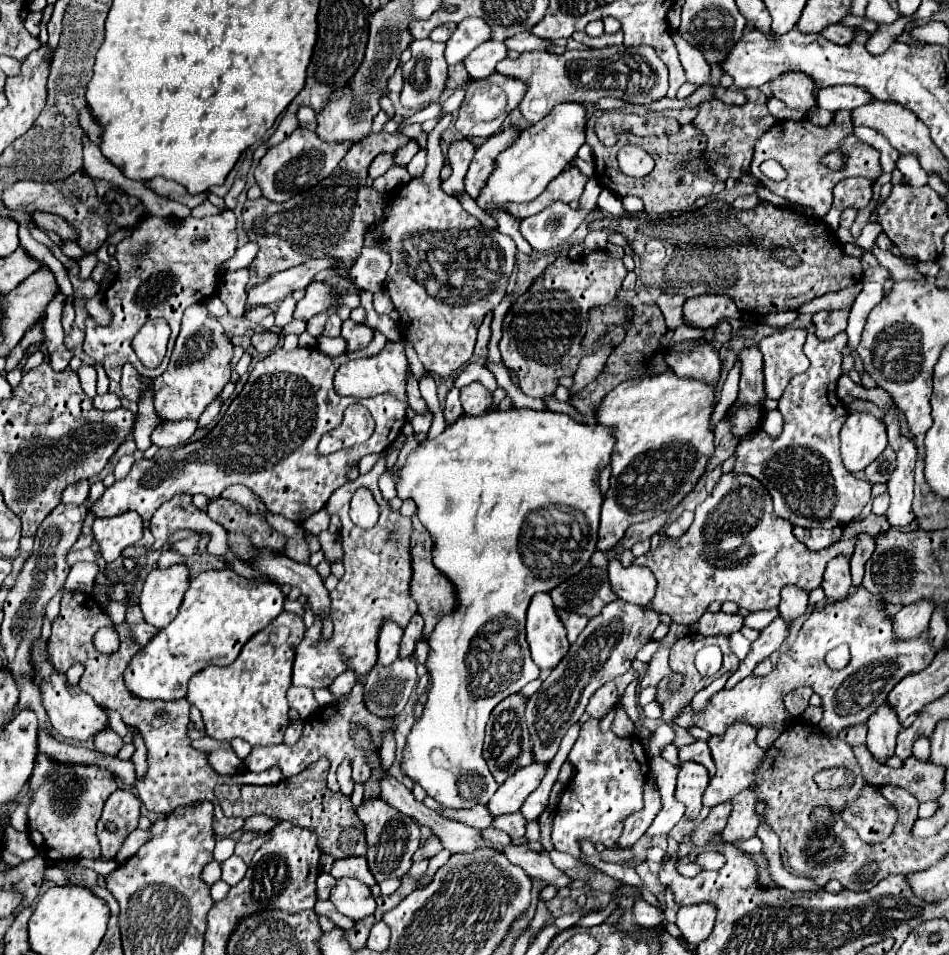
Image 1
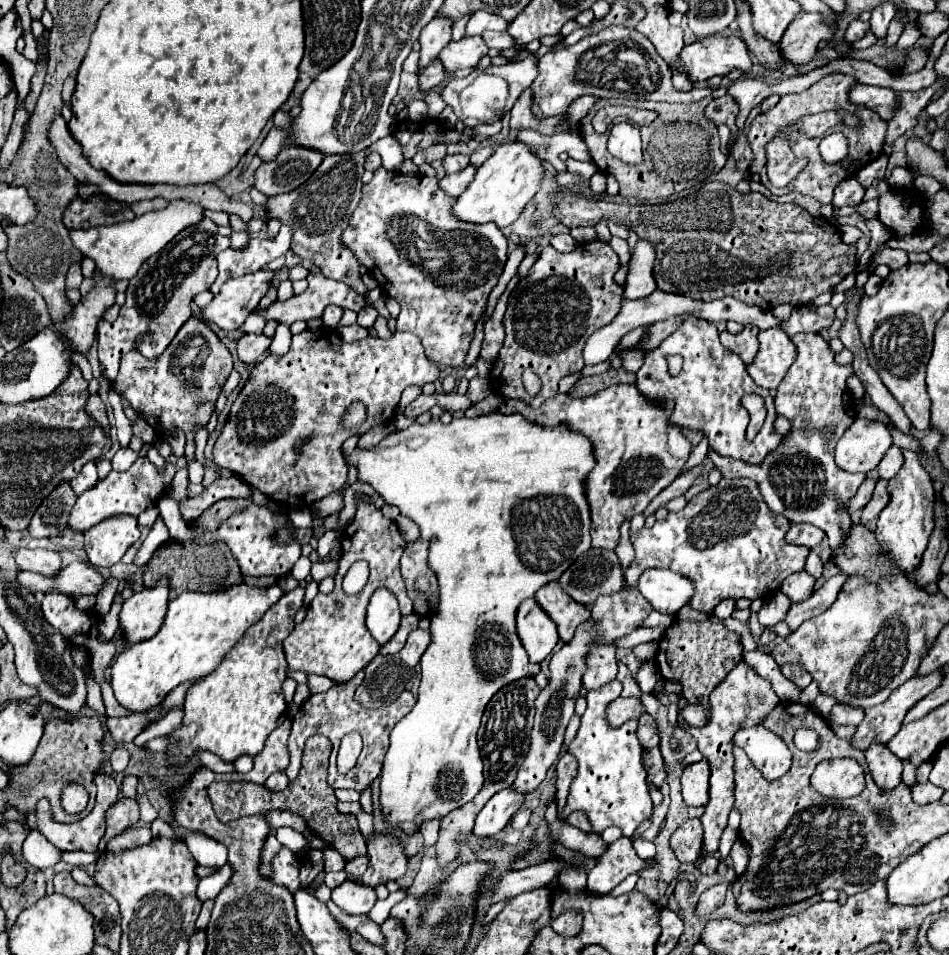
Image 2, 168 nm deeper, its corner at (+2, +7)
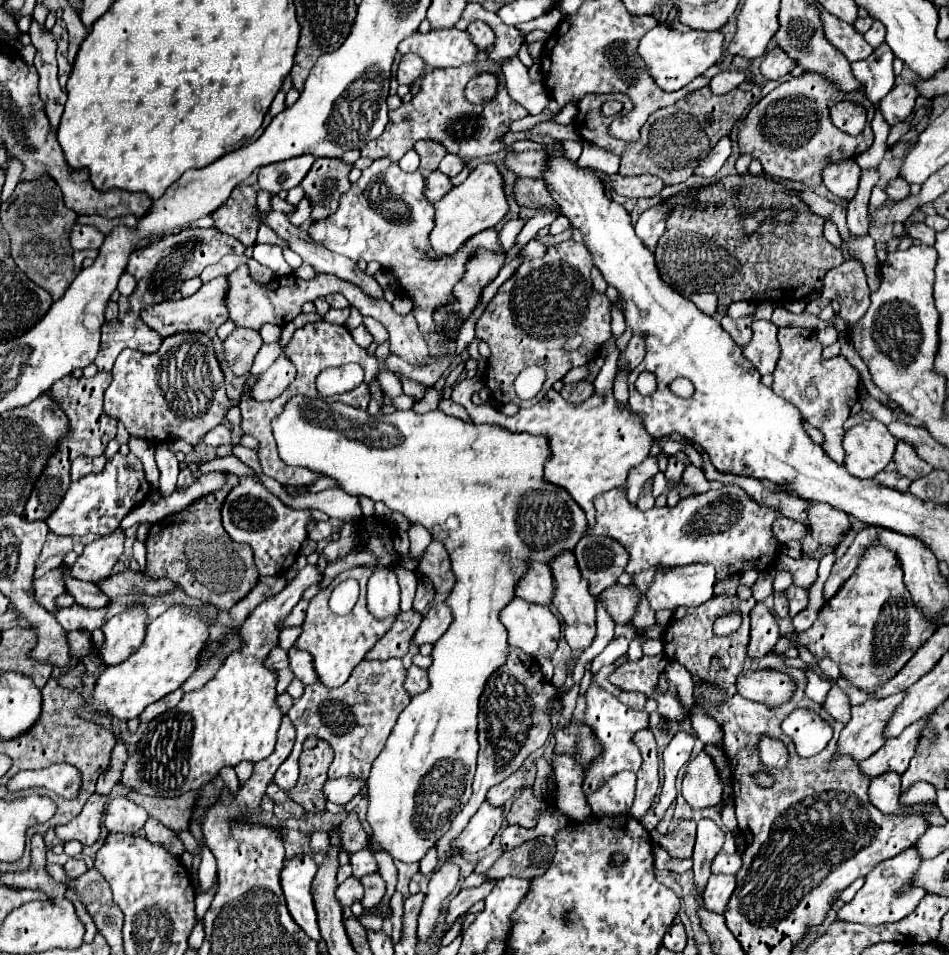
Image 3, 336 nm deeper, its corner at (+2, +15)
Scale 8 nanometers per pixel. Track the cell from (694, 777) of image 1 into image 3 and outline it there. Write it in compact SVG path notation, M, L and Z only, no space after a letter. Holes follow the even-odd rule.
M705 750L687 764L681 794L693 808L717 806L723 800L723 782L719 778L719 770Z

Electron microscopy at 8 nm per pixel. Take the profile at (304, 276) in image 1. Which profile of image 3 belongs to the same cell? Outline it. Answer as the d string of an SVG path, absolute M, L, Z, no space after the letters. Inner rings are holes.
M219 276L207 284L203 284L193 296L189 298L171 298L161 304L151 304L149 308L141 310L141 320L149 324L161 338L169 338L181 332L209 332L211 328L219 328L227 320L225 308L225 294L227 294L227 278Z

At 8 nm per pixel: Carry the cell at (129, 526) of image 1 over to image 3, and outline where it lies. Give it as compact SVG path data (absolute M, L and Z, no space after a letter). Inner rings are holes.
M115 530L109 536L101 536L95 542L85 546L85 552L71 566L71 576L87 582L101 582L111 576L113 566L117 564L123 552L125 532Z

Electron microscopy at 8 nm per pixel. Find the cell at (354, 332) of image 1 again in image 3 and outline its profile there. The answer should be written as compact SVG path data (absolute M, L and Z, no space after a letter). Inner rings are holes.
M361 324L361 326L357 326L353 332L353 340L361 346L361 348L367 348L371 342L373 342L373 336L367 332L367 328Z

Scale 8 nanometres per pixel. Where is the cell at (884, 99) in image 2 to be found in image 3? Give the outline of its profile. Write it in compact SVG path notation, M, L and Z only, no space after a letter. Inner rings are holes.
M899 84L895 86L883 100L881 100L881 112L889 126L895 126L899 122L905 122L915 108L919 92L913 84Z

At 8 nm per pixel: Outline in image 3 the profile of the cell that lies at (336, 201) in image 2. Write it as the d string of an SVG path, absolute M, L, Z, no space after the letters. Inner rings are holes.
M317 158L301 186L305 188L305 198L311 202L311 220L321 220L333 214L339 206L341 194L351 186L349 182L351 164L343 164L337 158Z

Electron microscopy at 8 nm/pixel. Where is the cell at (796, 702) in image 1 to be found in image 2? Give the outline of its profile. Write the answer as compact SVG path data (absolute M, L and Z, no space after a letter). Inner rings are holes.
M787 664L787 666L781 666L781 672L783 672L789 680L793 680L793 684L797 684L797 688L799 688L799 690L807 688L807 686L809 686L809 682L811 682L809 672L805 672L801 666Z

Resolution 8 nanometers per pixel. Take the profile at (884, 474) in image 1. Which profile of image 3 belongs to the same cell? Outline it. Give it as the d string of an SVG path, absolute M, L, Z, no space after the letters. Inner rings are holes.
M897 442L897 450L895 450L895 456L893 456L895 464L897 464L897 470L899 474L907 476L909 480L917 480L925 474L929 474L933 468L929 468L929 464L925 464L909 444L905 442Z

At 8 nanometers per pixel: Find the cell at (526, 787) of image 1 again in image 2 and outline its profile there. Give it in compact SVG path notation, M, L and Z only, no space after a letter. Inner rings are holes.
M513 786L497 792L477 814L475 834L497 836L507 826L511 816L521 808L525 798L527 798L527 792L513 792Z

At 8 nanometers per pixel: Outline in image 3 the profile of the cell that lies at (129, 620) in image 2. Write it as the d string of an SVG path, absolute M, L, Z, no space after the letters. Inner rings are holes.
M141 606L125 610L123 614L105 622L101 628L105 640L101 646L95 646L99 662L105 666L125 662L141 646L145 628L145 608Z

